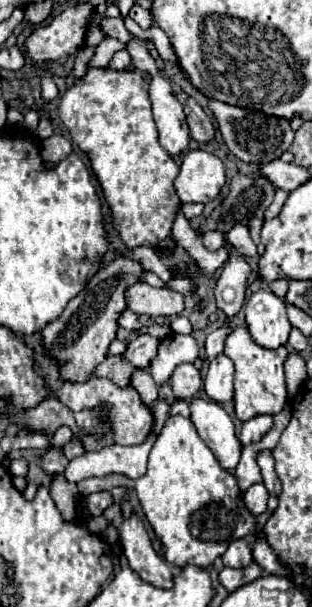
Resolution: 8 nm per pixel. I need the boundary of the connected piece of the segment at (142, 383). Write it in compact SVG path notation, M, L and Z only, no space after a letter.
M135 370L133 376L131 376L131 384L139 392L141 400L145 402L145 406L153 412L155 404L157 404L157 398L159 398L159 390L157 390L153 378L143 370Z

